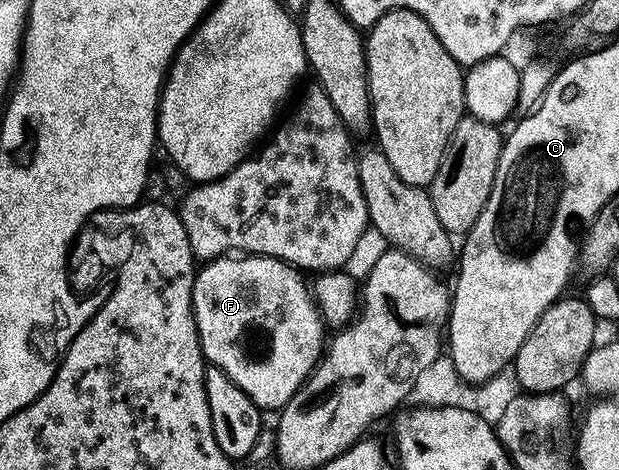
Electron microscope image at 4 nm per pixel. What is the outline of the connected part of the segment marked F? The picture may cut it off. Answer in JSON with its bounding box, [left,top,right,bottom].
[193,254,323,409]

